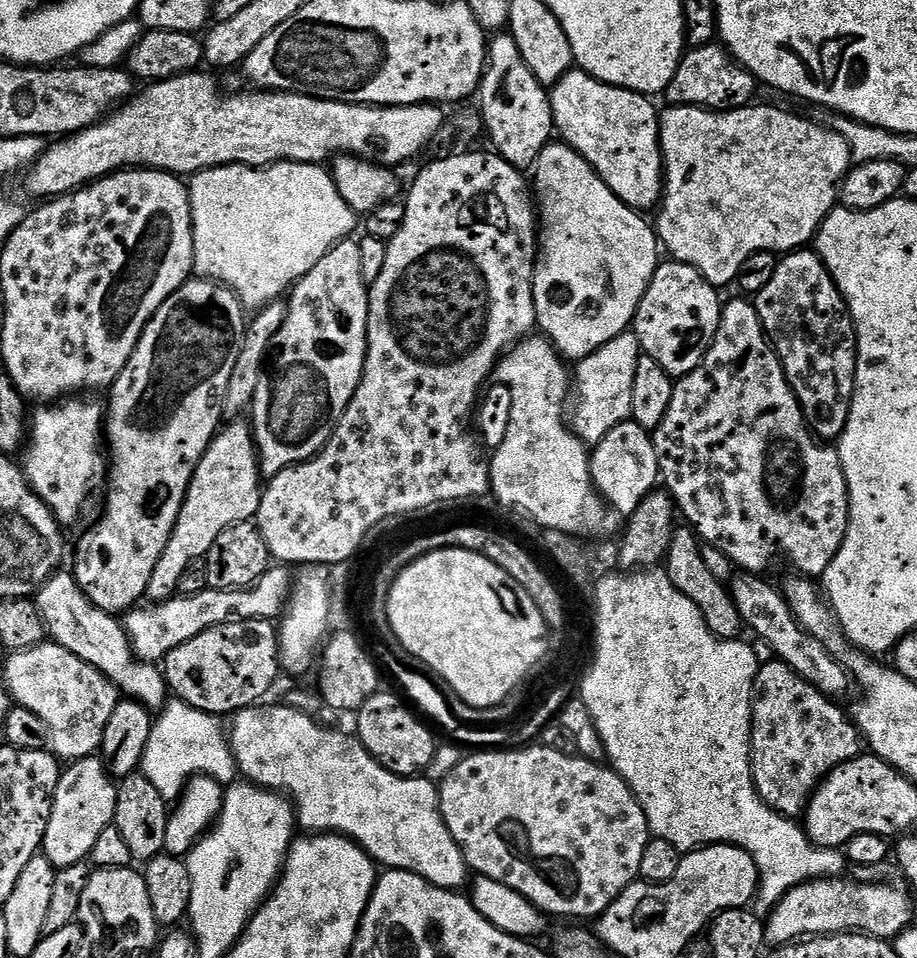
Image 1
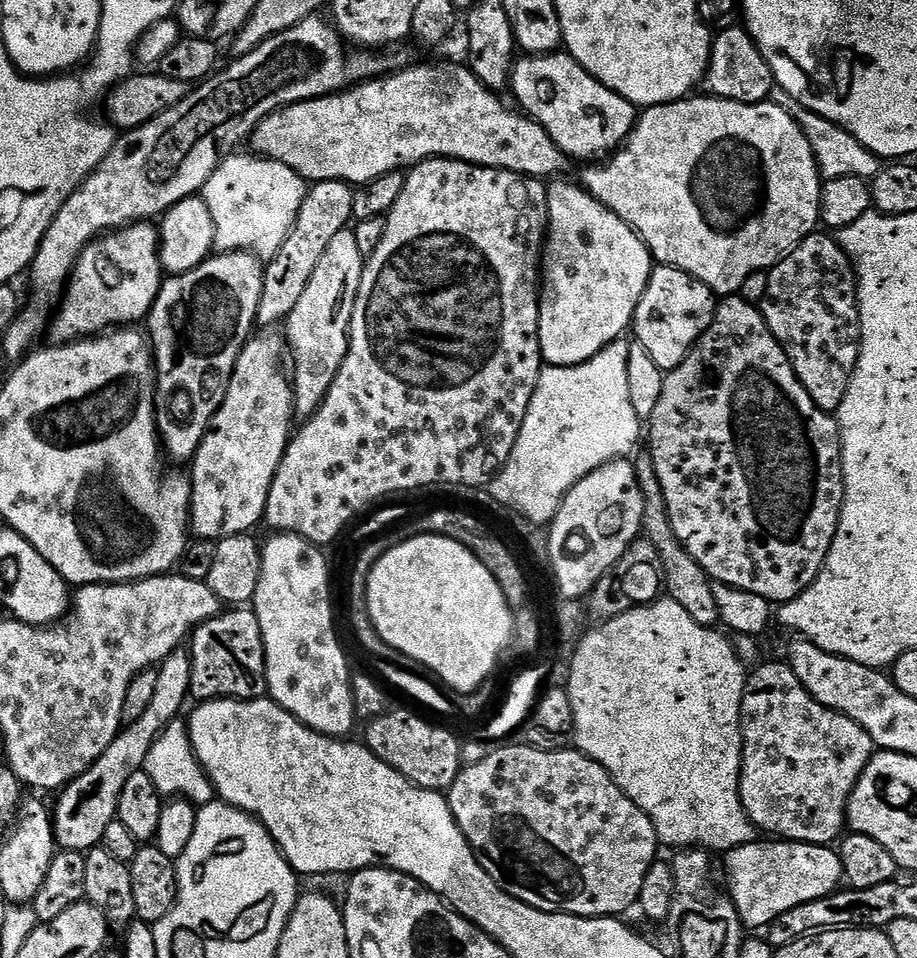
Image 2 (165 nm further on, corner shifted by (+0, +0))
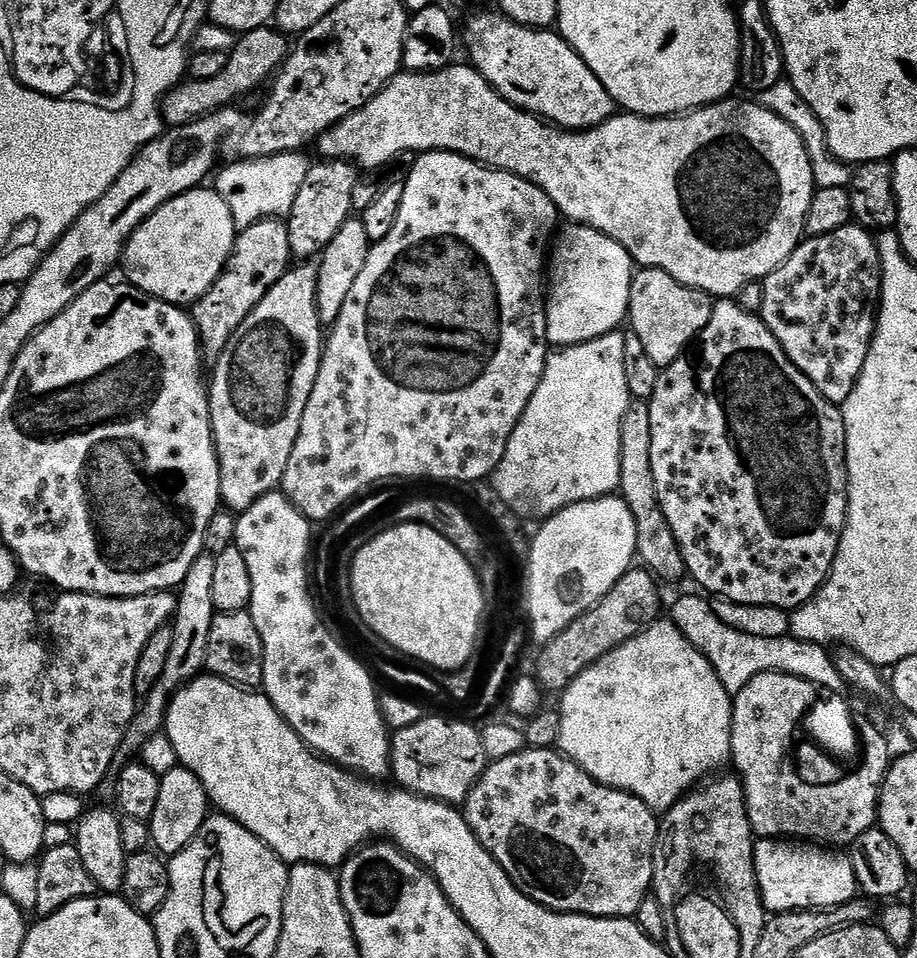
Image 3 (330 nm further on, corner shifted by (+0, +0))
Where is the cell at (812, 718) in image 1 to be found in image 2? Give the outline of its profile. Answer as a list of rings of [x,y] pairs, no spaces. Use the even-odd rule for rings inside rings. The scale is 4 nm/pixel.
[[[764,662],[761,663],[759,667],[760,666],[761,668],[758,669],[753,676],[751,673],[751,675],[747,677],[744,686],[742,706],[740,707],[740,733],[744,739],[744,757],[742,758],[742,766],[740,767],[740,797],[742,798],[742,806],[757,829],[769,837],[779,838],[781,840],[797,840],[803,844],[835,845],[846,832],[848,799],[850,798],[850,794],[854,790],[854,786],[858,782],[862,770],[866,770],[870,758],[874,755],[872,738],[858,722],[843,716],[842,713],[838,713],[834,709],[820,705],[819,702],[807,692],[806,686],[802,686],[802,682],[798,680],[794,674],[794,670],[788,667],[787,663]]]

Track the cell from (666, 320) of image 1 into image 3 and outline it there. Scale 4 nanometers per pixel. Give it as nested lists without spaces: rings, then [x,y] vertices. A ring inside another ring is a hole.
[[[640,268],[633,275],[630,286],[630,330],[638,334],[646,354],[650,354],[650,358],[654,358],[656,365],[663,370],[692,347],[706,322],[710,322],[713,303],[713,297],[707,292],[686,286],[662,270]]]

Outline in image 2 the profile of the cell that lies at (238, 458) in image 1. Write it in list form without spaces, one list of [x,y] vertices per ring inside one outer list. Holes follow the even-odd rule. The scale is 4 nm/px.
[[[264,330],[253,335],[238,354],[230,386],[220,409],[214,414],[207,434],[202,438],[200,449],[190,461],[192,481],[192,511],[190,532],[201,540],[218,541],[223,536],[233,536],[239,532],[251,533],[252,527],[264,519],[266,498],[274,482],[274,474],[288,448],[294,432],[294,405],[292,402],[292,382],[286,371],[286,340],[279,331]]]

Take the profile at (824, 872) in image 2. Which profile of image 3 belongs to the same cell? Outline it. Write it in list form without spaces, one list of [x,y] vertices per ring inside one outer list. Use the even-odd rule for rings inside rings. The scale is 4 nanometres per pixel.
[[[760,838],[755,841],[754,870],[760,887],[760,901],[769,913],[802,912],[805,910],[827,910],[837,908],[857,899],[858,885],[854,866],[843,851],[833,850],[815,842],[801,842],[791,838]]]

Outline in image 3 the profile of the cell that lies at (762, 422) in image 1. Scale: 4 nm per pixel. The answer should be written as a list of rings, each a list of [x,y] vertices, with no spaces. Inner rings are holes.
[[[720,298],[713,303],[710,322],[701,330],[698,339],[684,355],[678,357],[669,368],[661,371],[658,386],[654,386],[652,399],[647,401],[650,410],[650,466],[654,466],[654,486],[658,490],[658,502],[662,506],[662,514],[666,514],[666,522],[670,522],[670,530],[674,530],[674,538],[678,538],[678,546],[682,550],[684,567],[689,577],[693,576],[701,584],[705,593],[722,600],[732,600],[736,604],[749,604],[750,606],[774,606],[785,610],[795,610],[802,604],[808,603],[816,592],[828,579],[832,571],[832,563],[838,554],[838,542],[844,533],[844,525],[848,523],[848,463],[846,462],[846,426],[844,425],[843,411],[837,405],[828,401],[824,395],[790,362],[790,358],[782,350],[782,346],[774,338],[774,334],[764,325],[759,315],[742,310],[740,305],[732,298]]]

